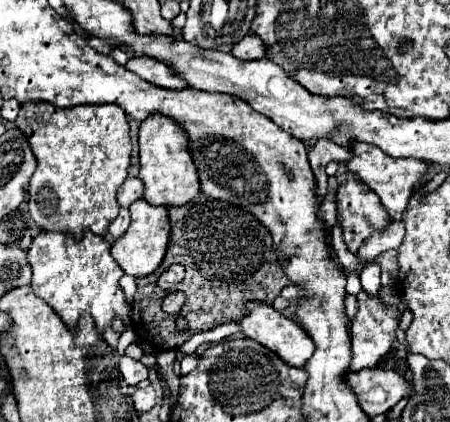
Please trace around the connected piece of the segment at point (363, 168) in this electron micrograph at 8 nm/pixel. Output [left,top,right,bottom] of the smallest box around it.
[347,142,427,220]

